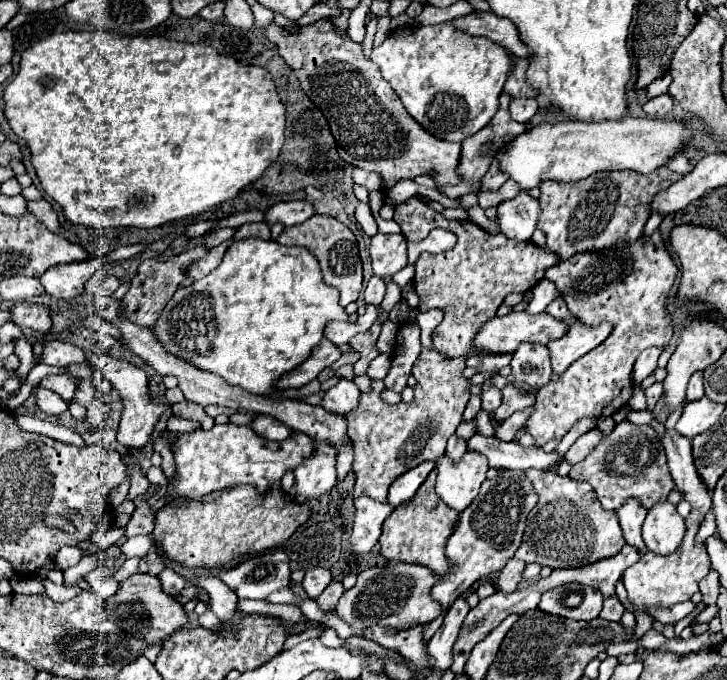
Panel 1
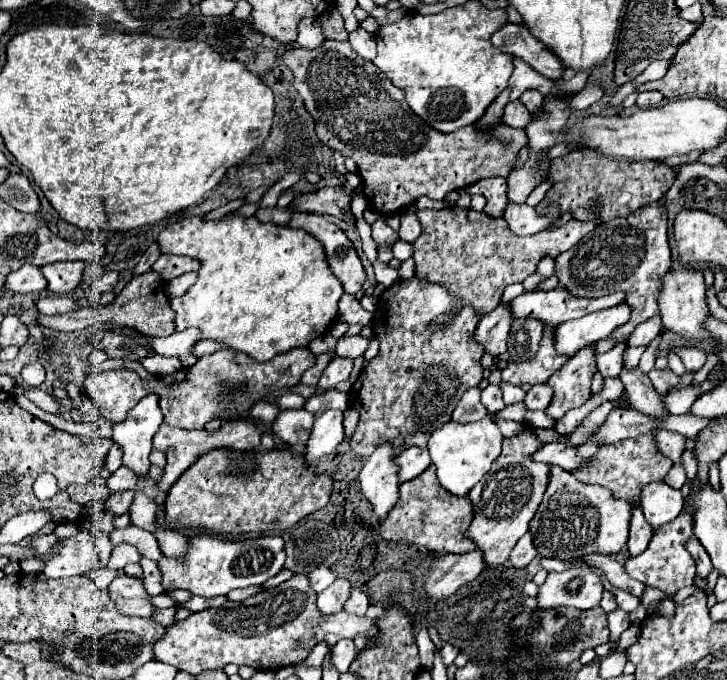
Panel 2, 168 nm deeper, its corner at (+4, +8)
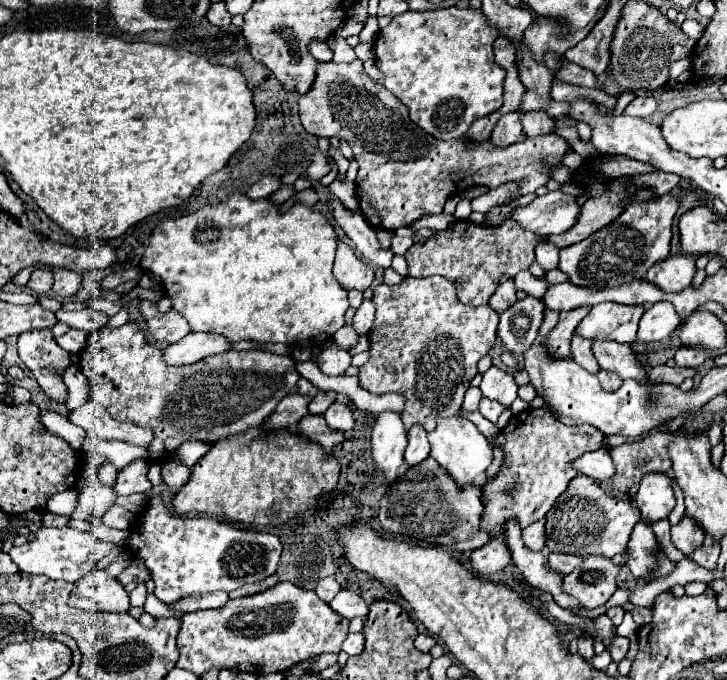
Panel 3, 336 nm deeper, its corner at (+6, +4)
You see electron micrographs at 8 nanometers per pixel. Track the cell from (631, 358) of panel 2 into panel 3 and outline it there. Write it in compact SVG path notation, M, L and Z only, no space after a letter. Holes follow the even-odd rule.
M682 346L682 348L678 348L674 360L676 360L678 366L698 368L698 366L702 366L704 360L706 360L706 350L702 350L702 348L688 348L688 346Z

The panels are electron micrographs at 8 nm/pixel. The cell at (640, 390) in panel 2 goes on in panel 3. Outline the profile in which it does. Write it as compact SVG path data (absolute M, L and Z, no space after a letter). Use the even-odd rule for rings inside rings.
M592 340L592 354L596 356L600 368L616 372L622 380L634 378L636 382L646 382L646 368L640 360L640 354L630 348L630 344Z

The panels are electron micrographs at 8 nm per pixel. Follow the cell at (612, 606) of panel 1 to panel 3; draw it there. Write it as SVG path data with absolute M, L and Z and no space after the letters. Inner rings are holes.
M614 638L612 642L612 648L610 648L610 654L612 654L612 660L618 664L626 658L626 652L628 652L628 638Z

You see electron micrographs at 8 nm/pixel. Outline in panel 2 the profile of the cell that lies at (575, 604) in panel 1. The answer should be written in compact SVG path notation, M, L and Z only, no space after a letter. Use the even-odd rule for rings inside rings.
M588 568L588 570L566 570L566 572L550 572L546 582L538 588L536 602L540 608L560 608L560 606L574 606L578 610L590 610L600 604L602 598L602 582L600 578Z

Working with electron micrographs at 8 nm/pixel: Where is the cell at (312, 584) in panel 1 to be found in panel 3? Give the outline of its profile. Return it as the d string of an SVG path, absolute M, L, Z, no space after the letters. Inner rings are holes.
M328 576L328 578L320 580L320 584L316 586L316 594L318 594L324 602L330 602L340 590L342 590L342 588L340 588L340 584L336 582L334 576Z

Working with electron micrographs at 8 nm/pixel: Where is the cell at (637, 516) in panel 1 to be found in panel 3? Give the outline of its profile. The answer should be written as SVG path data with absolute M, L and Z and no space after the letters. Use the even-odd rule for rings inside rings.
M636 524L628 542L628 568L636 580L644 580L644 572L652 568L652 548L658 548L656 536L650 526Z

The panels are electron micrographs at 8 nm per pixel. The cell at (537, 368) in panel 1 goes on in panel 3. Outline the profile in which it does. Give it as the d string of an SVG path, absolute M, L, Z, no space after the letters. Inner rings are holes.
M526 296L524 300L516 300L516 304L508 308L508 312L500 314L498 336L502 338L504 346L512 354L522 356L536 340L542 316L544 316L544 302L540 298Z

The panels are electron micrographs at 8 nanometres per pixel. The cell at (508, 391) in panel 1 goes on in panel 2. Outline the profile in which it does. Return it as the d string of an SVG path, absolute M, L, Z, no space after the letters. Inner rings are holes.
M546 328L536 358L526 364L510 362L502 370L502 382L510 382L514 386L522 386L522 384L534 386L548 380L548 376L552 376L552 372L556 372L568 360L566 356L556 354L552 338L554 338L554 328Z

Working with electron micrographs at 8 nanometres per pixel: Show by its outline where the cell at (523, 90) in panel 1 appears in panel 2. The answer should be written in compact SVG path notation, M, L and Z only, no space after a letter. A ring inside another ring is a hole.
M526 90L522 96L520 96L520 100L526 104L526 108L530 110L530 112L534 112L534 110L538 110L538 106L542 104L542 92L540 90Z

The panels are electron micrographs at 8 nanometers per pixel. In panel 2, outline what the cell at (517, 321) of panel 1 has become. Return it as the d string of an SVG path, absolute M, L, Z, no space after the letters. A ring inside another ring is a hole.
M560 286L554 290L540 290L540 292L524 292L518 298L510 302L510 316L512 320L532 316L536 320L542 320L542 324L558 326L574 318L582 318L590 312L616 306L624 300L624 292L608 294L602 298L574 298L568 292L564 292Z

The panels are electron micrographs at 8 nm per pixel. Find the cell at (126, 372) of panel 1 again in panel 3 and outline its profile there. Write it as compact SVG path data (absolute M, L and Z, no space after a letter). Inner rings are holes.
M134 460L128 466L124 466L118 472L118 480L114 484L114 492L116 496L130 496L136 492L144 492L148 494L152 490L152 484L148 480L148 462L144 460Z

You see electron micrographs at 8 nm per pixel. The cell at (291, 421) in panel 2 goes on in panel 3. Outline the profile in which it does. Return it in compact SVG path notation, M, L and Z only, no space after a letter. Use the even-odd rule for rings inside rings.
M306 416L296 426L296 432L314 440L314 442L318 442L324 450L330 450L336 444L352 438L350 432L332 432L332 428L328 428L328 424L324 424L322 416Z

